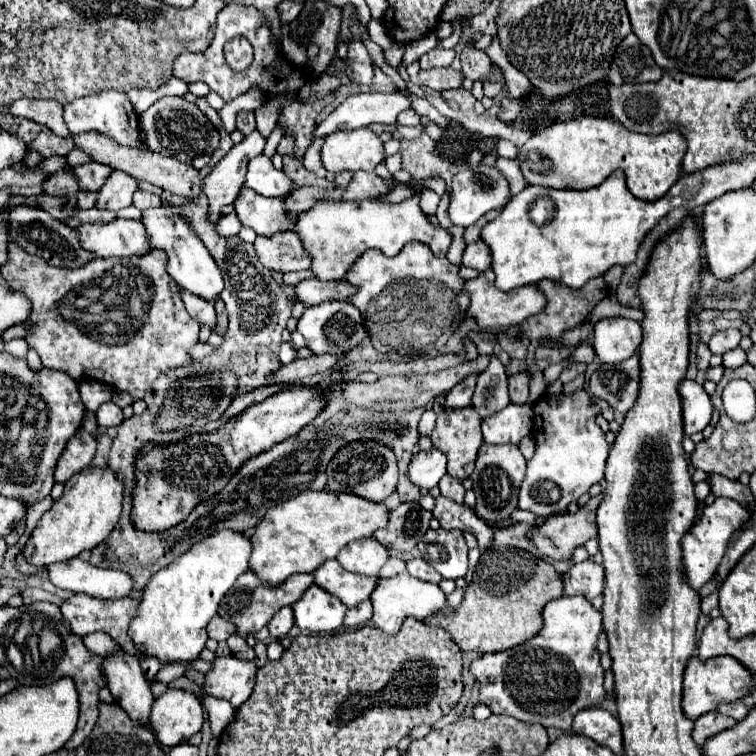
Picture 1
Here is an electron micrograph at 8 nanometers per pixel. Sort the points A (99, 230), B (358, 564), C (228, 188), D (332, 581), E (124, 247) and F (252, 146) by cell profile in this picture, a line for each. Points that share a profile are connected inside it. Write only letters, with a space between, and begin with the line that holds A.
A E
B
C F
D

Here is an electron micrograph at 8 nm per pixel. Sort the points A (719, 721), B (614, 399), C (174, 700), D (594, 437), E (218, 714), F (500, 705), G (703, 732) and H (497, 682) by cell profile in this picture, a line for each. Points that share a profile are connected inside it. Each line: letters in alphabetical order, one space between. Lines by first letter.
A G
B
C
D
E
F H

